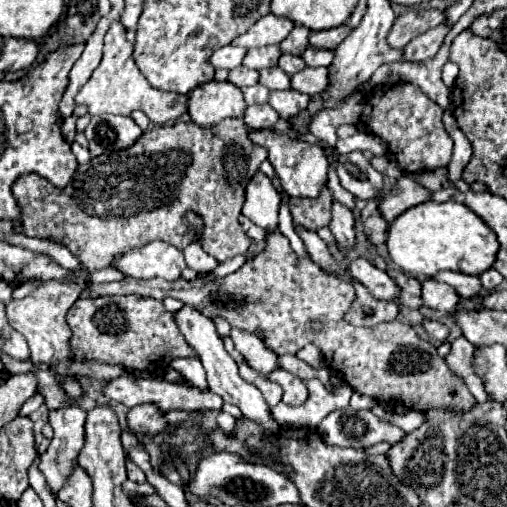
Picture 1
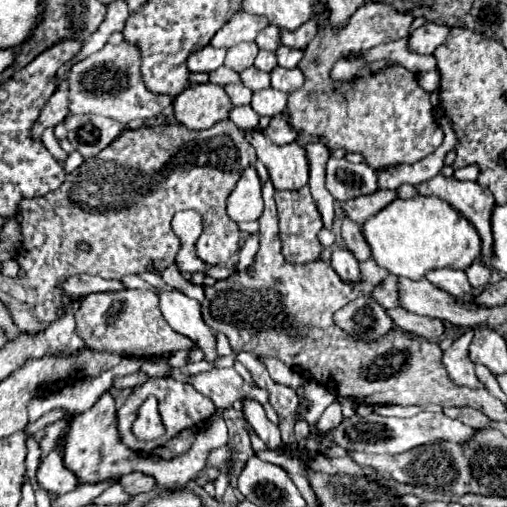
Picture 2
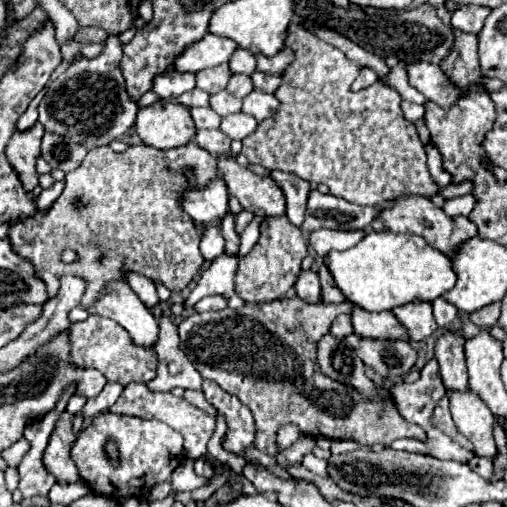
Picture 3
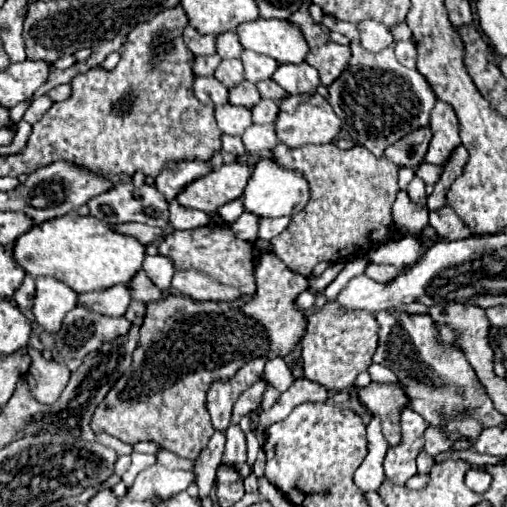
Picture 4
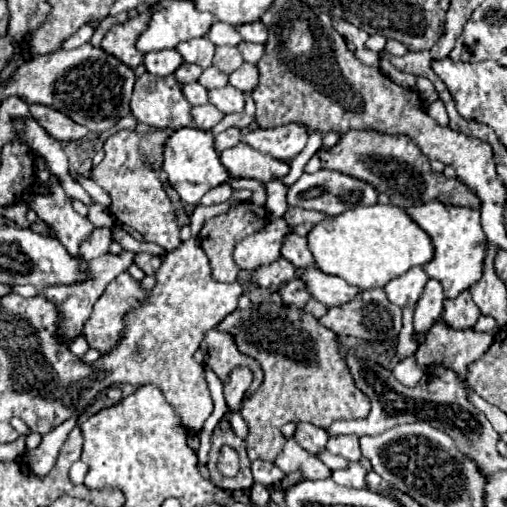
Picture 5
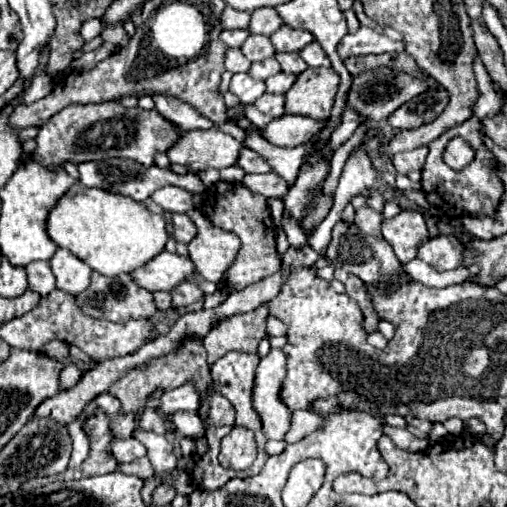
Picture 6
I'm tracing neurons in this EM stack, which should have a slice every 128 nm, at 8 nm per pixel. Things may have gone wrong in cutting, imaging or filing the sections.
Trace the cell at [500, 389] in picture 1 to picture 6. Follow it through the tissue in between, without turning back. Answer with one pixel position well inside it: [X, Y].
[9, 281]

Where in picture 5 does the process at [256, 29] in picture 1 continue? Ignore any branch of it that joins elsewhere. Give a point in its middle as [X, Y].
[174, 21]

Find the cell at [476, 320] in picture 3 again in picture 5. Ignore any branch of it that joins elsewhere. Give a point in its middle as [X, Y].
[503, 265]

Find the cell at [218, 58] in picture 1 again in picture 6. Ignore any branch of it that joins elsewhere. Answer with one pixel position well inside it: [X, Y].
[312, 55]

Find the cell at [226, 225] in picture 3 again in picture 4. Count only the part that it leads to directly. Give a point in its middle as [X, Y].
[269, 227]

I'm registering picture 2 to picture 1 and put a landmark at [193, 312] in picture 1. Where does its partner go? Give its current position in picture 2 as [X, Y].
[188, 310]

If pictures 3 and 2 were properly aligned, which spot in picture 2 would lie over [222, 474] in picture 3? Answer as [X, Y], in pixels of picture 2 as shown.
[255, 444]

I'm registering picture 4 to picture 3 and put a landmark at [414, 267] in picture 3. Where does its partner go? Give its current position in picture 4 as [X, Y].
[42, 246]

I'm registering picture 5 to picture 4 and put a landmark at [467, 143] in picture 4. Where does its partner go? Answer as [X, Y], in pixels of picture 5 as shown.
[3, 126]

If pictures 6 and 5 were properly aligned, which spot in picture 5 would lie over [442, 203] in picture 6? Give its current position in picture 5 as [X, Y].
[27, 205]

